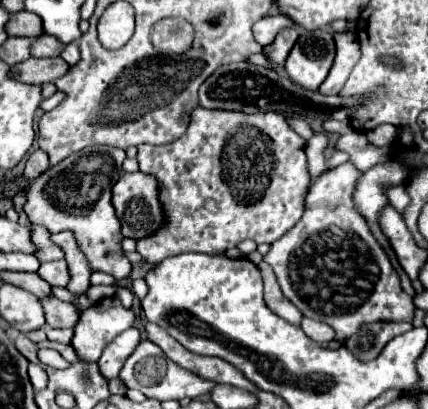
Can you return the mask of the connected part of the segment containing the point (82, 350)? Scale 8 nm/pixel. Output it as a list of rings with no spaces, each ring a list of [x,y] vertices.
[[[104,298],[82,310],[72,338],[78,358],[84,362],[98,362],[102,350],[118,334],[132,328],[134,320],[134,312],[124,308],[116,298]]]

